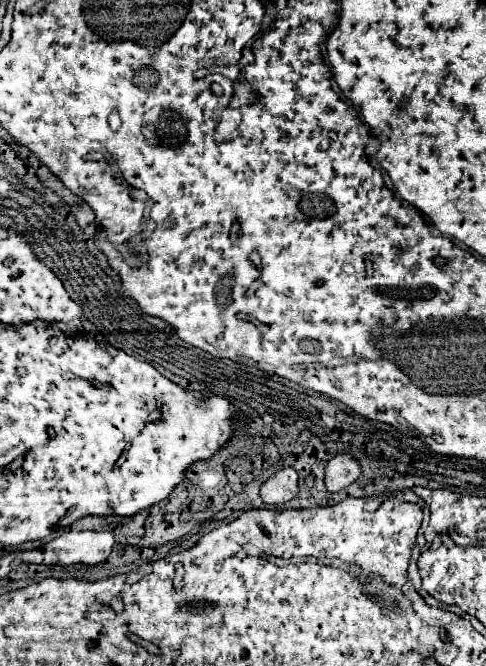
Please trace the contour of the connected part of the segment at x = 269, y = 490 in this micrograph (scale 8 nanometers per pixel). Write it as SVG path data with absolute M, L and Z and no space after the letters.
M280 467L260 489L260 497L268 505L282 505L298 495L298 479L292 467Z

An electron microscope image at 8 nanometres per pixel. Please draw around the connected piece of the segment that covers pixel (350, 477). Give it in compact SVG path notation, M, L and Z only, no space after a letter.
M336 455L332 459L332 469L326 469L326 489L336 493L356 481L360 475L360 465L350 455Z

